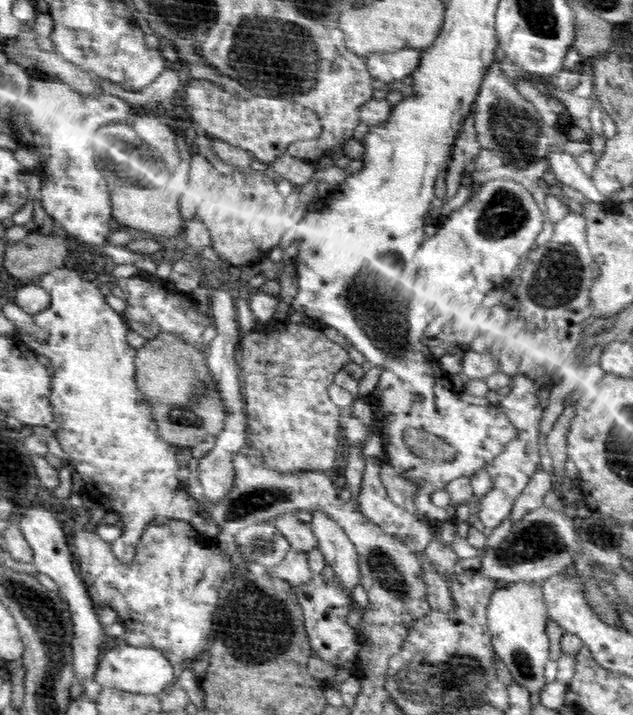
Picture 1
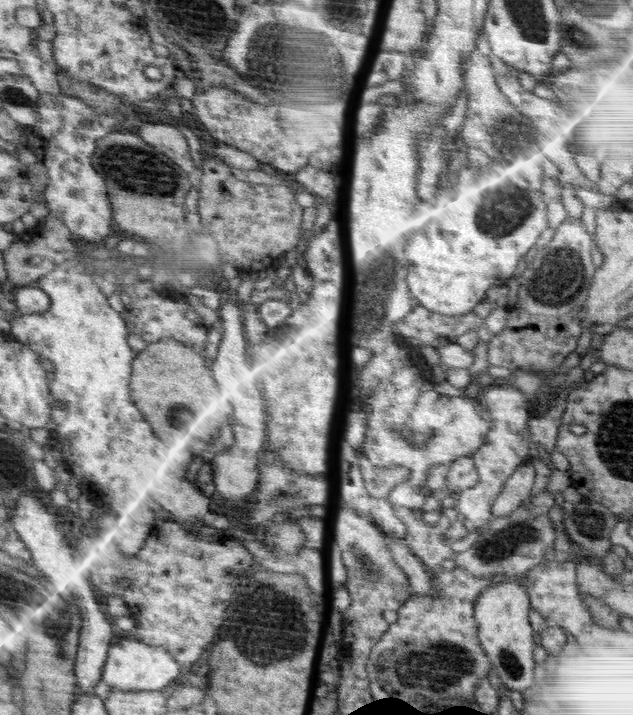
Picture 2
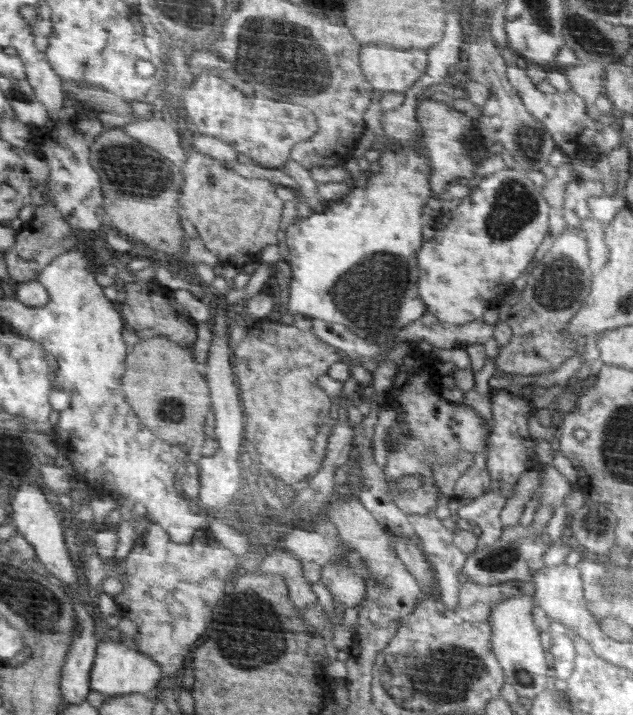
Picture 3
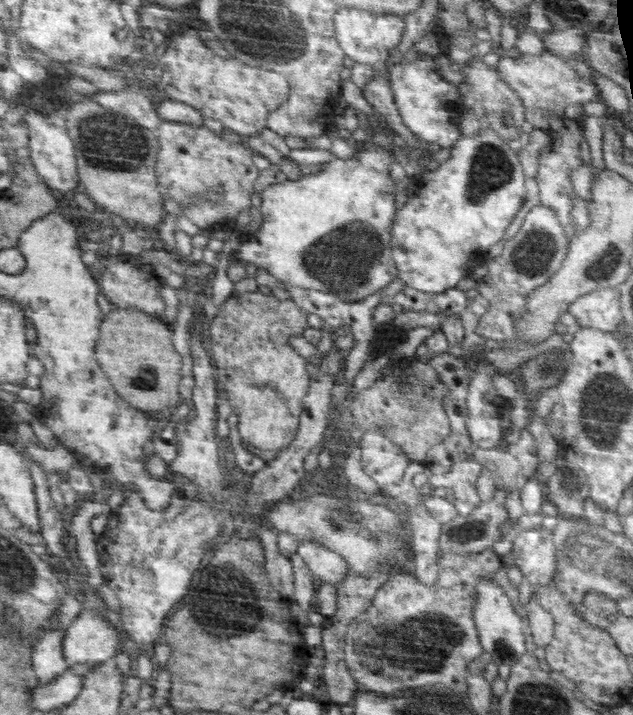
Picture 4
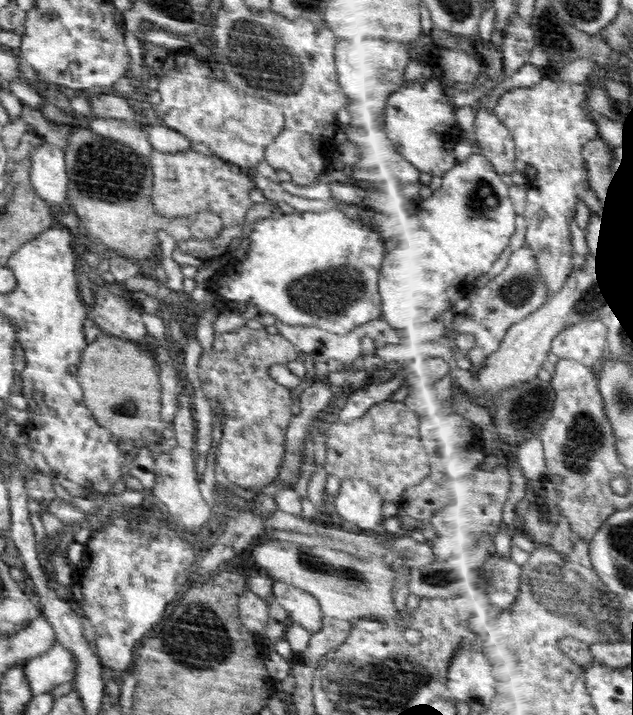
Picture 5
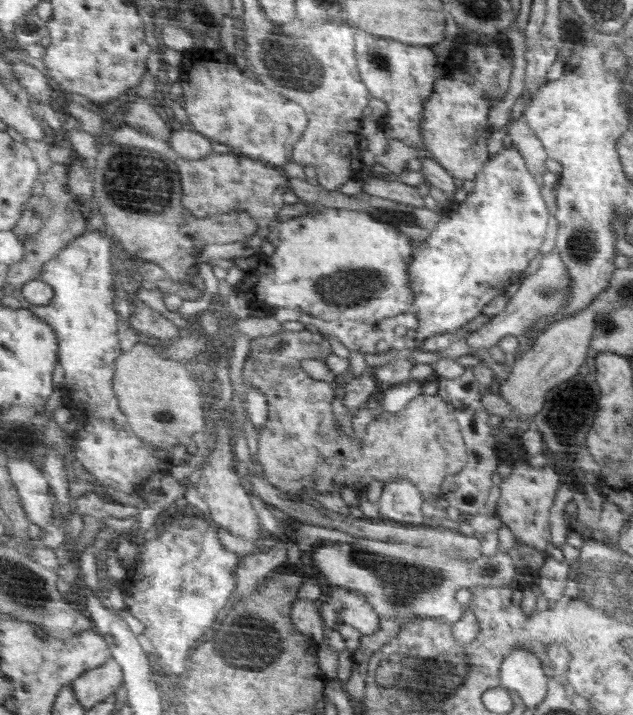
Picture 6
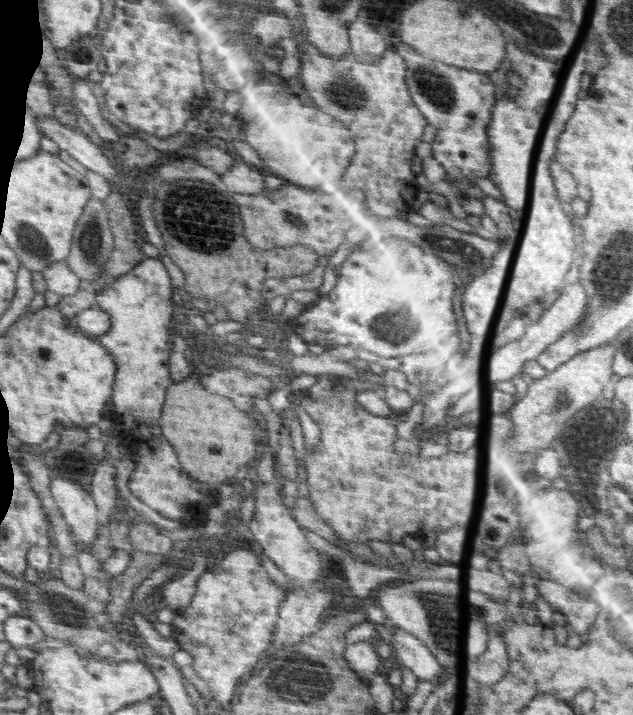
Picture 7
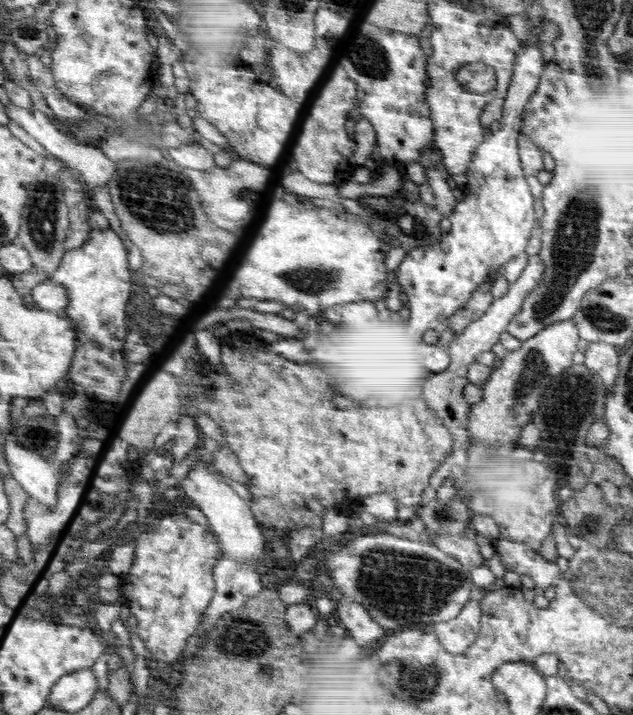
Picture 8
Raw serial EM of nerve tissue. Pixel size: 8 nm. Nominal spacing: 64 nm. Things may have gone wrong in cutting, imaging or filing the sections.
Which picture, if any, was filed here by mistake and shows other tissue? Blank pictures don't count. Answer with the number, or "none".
none

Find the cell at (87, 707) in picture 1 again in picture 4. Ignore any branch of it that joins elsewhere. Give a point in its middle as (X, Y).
(67, 688)

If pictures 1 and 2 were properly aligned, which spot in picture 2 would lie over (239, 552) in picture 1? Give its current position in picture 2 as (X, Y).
(252, 548)

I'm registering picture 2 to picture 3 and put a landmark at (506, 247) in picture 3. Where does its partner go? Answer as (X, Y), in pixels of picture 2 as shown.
(502, 242)

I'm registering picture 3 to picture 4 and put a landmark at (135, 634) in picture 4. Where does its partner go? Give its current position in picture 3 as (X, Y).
(158, 666)

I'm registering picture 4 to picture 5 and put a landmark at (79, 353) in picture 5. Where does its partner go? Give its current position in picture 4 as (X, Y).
(93, 329)

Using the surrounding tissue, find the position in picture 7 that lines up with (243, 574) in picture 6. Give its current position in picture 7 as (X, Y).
(293, 609)

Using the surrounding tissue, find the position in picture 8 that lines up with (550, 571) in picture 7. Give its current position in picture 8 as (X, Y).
(517, 532)

